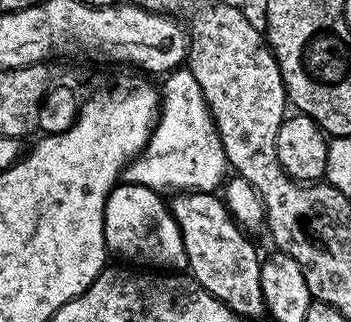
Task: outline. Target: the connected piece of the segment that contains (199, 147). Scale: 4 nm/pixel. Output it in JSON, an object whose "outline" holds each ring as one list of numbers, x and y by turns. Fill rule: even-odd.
{"outline":[[187,69,168,72,163,83,159,88,160,117,152,128,152,136,148,138,144,150,128,164,127,182,161,193,167,192,167,187,172,193,215,192,221,186,220,166,223,168,226,160,216,123,208,112,202,89,198,81,194,81,194,73]]}

